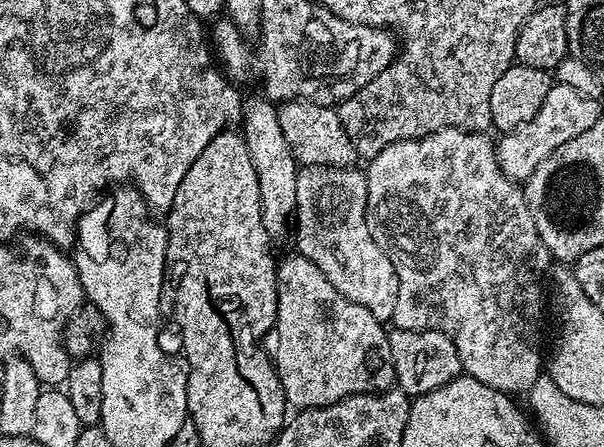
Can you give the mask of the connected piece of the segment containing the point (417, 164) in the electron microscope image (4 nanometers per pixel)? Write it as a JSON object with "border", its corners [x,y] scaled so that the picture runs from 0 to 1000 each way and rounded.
{"border":[[[758,284],[727,289],[697,311],[662,311],[647,320],[609,358],[604,403],[608,405],[608,445],[604,483],[614,512],[614,530],[621,530],[621,548],[647,575],[647,593],[654,593],[654,611],[661,620],[661,667],[654,671],[654,700],[649,729],[661,740],[732,740],[750,758],[753,781],[760,781],[760,808],[768,837],[800,852],[800,861],[813,861],[813,870],[826,870],[838,879],[874,879],[879,861],[899,834],[899,785],[896,794],[896,702],[902,696],[902,678],[896,671],[896,631],[904,631],[911,613],[912,573],[906,548],[892,526],[886,503],[886,485],[879,485],[876,447],[869,441],[864,412],[854,400],[841,400],[829,383],[823,358],[823,331],[818,313],[795,293],[768,293]]]}

